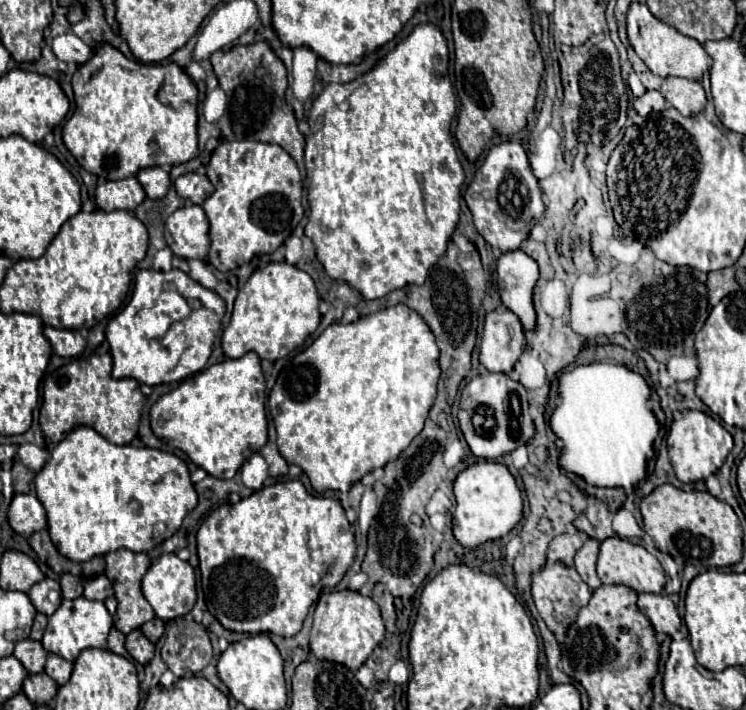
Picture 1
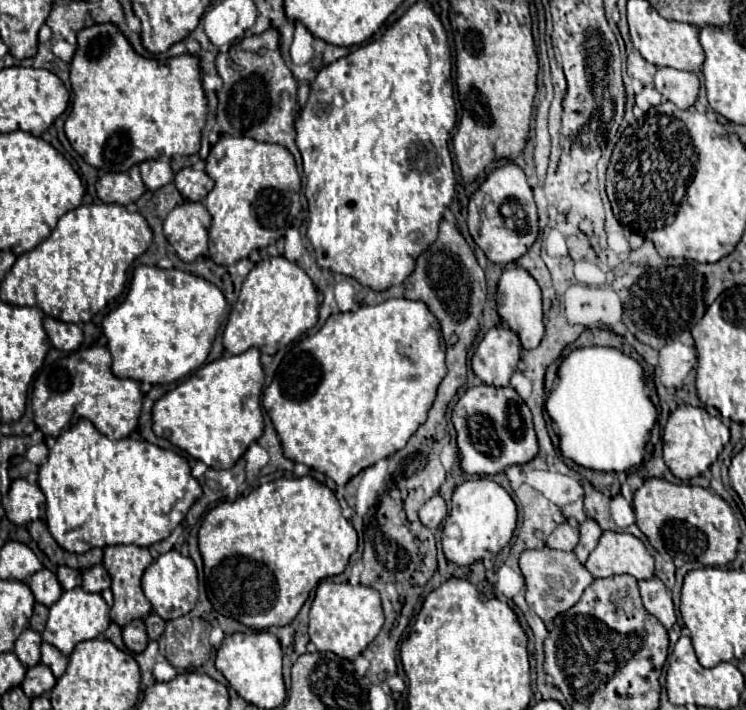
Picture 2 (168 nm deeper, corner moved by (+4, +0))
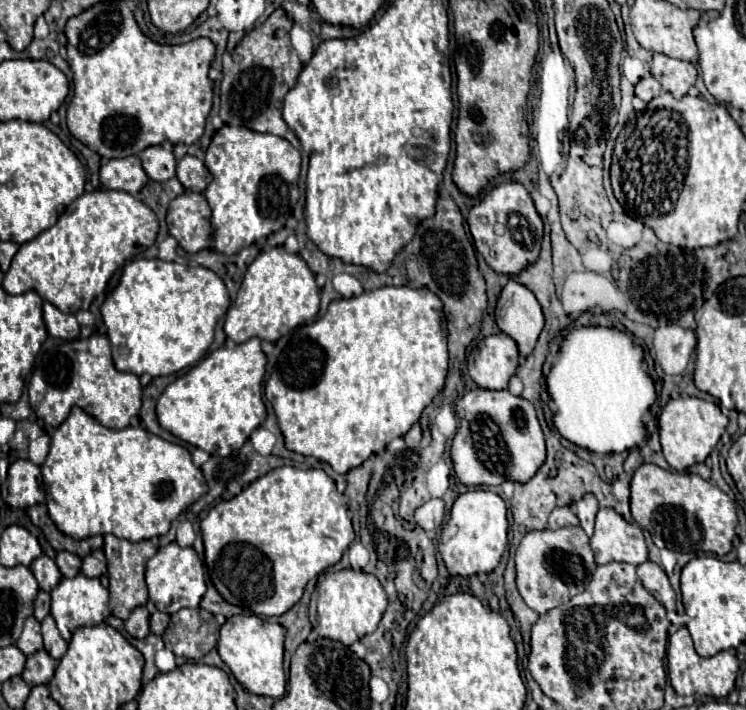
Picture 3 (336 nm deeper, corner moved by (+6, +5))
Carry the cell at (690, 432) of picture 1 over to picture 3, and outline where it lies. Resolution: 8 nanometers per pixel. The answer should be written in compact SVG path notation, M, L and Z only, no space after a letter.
M692 396L670 400L662 408L662 414L658 418L658 434L660 434L660 444L666 462L678 472L684 472L686 468L704 462L708 454L714 450L714 446L718 444L720 436L724 434L726 424L728 418L714 402L692 398Z

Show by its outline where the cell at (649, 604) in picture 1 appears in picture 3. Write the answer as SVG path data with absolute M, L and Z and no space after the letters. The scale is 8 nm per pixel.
M650 560L644 562L644 564L640 564L640 566L636 566L636 568L638 568L638 576L640 576L644 588L646 588L658 602L662 602L666 610L674 610L676 596L674 596L674 590L672 590L672 586L670 586L670 582L668 582L666 572L664 572L658 564L654 564L654 562L650 562Z

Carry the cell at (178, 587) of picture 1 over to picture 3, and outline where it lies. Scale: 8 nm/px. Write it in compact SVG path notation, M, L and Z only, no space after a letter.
M170 542L168 546L160 548L154 558L148 560L146 584L150 590L150 600L160 612L174 614L180 608L198 608L206 592L204 566L198 560L198 554L194 548L180 548L176 542Z

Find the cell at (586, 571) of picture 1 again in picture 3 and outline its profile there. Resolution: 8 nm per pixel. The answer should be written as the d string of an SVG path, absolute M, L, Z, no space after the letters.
M584 494L576 504L576 516L580 518L580 526L584 528L584 532L588 536L592 536L594 532L594 518L596 518L596 512L598 512L598 500L594 494Z

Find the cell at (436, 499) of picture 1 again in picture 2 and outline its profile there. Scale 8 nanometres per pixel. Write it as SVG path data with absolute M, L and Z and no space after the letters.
M434 495L428 503L424 503L424 507L420 509L420 521L428 527L428 529L432 529L432 531L436 531L436 527L442 523L442 519L448 515L448 509L446 509L446 503L444 503L444 499L440 497L440 495Z

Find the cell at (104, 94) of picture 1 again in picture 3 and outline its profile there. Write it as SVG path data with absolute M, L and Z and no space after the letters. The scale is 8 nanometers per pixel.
M98 2L96 6L90 6L88 10L84 10L84 14L78 14L76 18L70 18L66 22L64 34L68 38L66 44L66 54L68 54L68 64L72 68L74 74L74 96L72 102L68 106L68 114L66 114L66 122L68 122L68 130L72 136L76 136L82 144L86 144L92 152L100 154L106 160L112 158L124 158L124 156L132 156L132 154L140 154L144 148L148 146L156 146L156 144L164 144L164 142L184 142L184 144L194 144L202 134L204 134L204 124L206 118L212 109L214 92L213 83L208 76L210 64L216 56L216 46L212 44L212 40L208 38L196 38L192 42L186 44L178 44L178 46L168 46L168 44L158 44L154 40L150 40L146 34L142 34L142 30L138 28L134 14L128 6L128 2Z

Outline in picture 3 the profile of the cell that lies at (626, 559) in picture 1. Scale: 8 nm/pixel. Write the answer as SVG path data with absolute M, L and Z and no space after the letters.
M612 508L598 510L596 528L594 528L590 544L598 564L628 562L638 566L648 560L642 528L632 522L626 522Z

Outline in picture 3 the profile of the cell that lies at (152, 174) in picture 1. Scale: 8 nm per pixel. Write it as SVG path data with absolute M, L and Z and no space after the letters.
M150 146L140 152L146 174L156 182L166 182L176 174L176 158L164 146Z

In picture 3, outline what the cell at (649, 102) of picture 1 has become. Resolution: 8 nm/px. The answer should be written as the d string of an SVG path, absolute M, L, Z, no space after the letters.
M644 76L638 84L636 84L636 96L644 102L650 102L654 96L658 96L662 92L660 82L654 76Z

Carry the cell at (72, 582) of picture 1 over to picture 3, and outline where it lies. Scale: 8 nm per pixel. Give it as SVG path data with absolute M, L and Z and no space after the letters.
M58 552L56 556L56 564L60 568L60 572L68 578L76 576L80 572L80 566L82 566L82 558L72 554L72 552Z

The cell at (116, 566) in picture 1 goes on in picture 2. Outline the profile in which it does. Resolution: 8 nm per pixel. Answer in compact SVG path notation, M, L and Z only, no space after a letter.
M112 545L112 547L104 547L104 567L106 567L106 571L110 571L112 593L114 593L114 605L110 609L110 617L112 617L112 621L116 625L126 627L134 619L148 617L152 605L150 605L150 601L142 593L140 577L142 577L144 569L150 563L152 563L152 555L144 547L138 547L138 545Z

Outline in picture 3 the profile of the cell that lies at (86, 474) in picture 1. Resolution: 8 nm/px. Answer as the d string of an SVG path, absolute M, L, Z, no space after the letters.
M74 406L70 416L56 428L50 454L42 464L42 480L48 496L48 512L54 524L72 538L90 538L96 534L114 534L130 542L162 536L170 530L170 522L208 492L202 470L192 464L190 452L160 436L128 426L124 430L110 430Z

